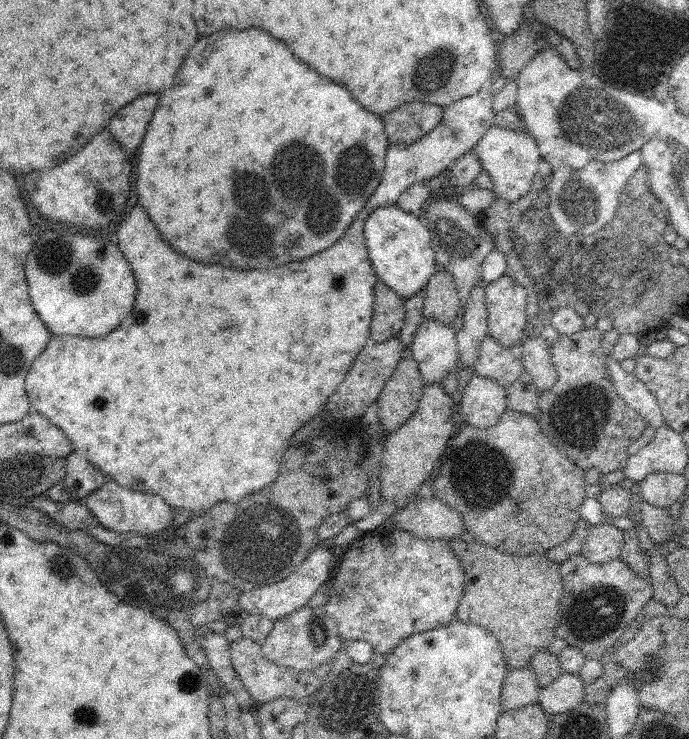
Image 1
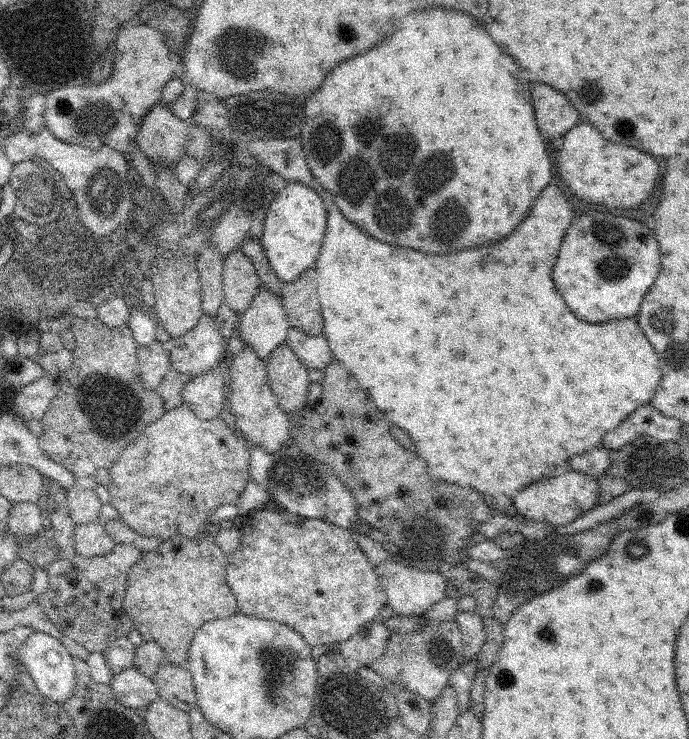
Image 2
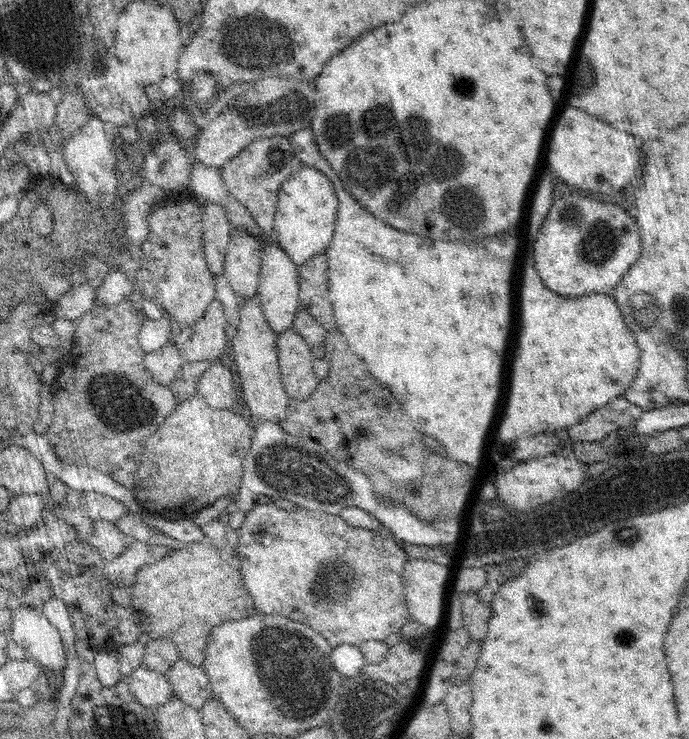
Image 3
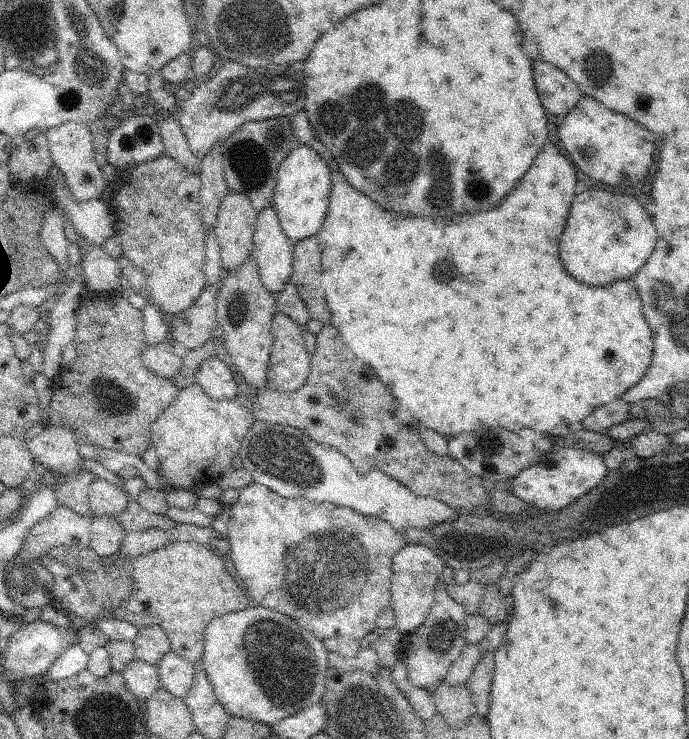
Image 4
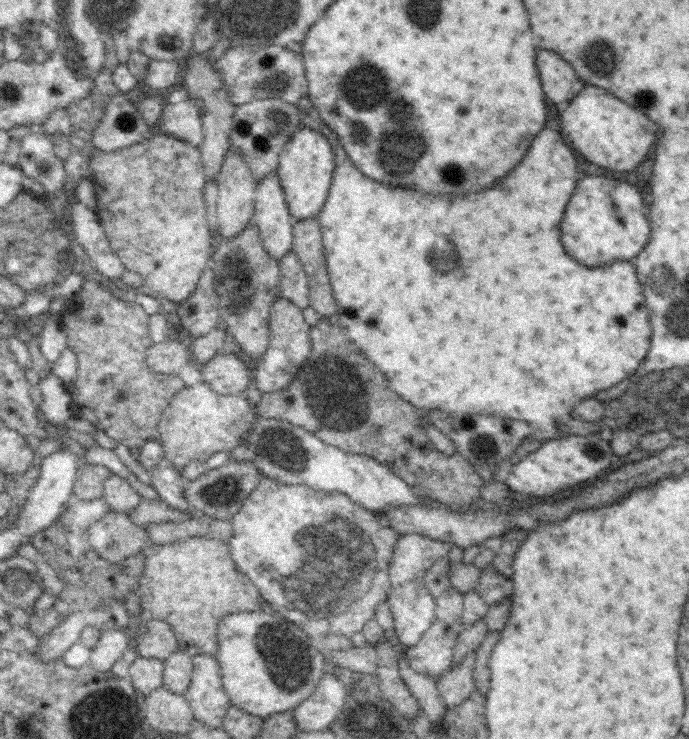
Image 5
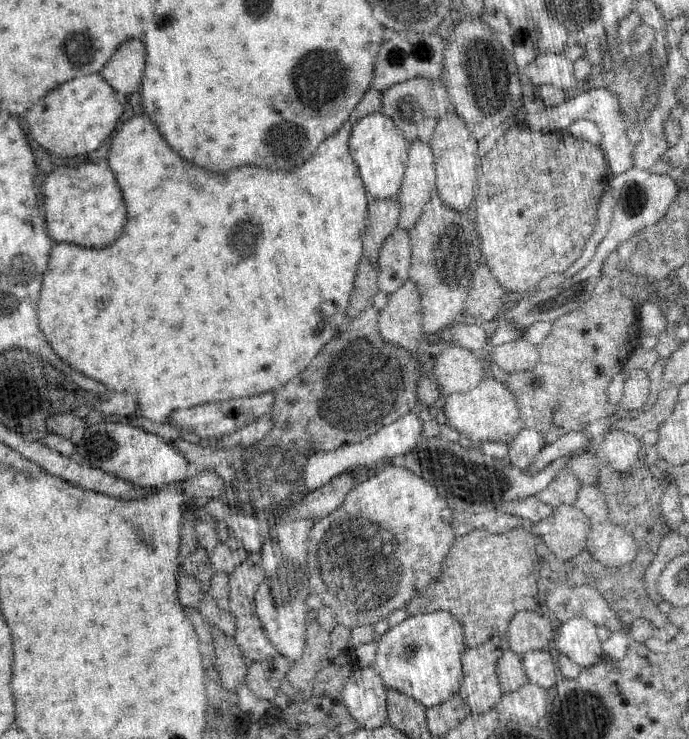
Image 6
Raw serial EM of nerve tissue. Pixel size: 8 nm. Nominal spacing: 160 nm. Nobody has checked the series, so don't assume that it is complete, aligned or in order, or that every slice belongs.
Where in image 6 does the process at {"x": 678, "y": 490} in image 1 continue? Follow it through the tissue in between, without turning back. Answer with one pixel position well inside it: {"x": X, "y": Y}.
{"x": 681, "y": 440}

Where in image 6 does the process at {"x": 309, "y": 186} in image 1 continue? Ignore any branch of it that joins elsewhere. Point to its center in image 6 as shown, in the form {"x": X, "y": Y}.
{"x": 255, "y": 57}

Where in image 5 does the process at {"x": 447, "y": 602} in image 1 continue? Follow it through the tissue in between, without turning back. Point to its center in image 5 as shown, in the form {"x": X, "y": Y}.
{"x": 321, "y": 562}

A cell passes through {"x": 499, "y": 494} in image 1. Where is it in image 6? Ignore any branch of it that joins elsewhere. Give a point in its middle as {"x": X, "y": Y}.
{"x": 491, "y": 413}

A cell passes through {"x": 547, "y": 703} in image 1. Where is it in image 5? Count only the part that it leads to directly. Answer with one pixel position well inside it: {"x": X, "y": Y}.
{"x": 145, "y": 675}

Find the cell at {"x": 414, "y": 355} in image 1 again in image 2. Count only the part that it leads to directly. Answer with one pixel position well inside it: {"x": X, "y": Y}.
{"x": 264, "y": 325}

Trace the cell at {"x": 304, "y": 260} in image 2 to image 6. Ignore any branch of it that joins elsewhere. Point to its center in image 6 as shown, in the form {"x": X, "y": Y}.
{"x": 378, "y": 146}

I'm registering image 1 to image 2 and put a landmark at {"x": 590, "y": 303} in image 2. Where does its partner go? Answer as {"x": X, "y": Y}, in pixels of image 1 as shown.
{"x": 98, "y": 303}

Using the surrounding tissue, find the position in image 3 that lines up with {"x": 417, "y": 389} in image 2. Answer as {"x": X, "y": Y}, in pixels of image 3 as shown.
{"x": 434, "y": 394}

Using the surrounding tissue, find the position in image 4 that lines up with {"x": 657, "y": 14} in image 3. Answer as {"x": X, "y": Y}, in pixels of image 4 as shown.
{"x": 672, "y": 19}

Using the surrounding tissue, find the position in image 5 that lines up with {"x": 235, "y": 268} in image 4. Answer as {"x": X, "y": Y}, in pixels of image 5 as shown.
{"x": 235, "y": 268}

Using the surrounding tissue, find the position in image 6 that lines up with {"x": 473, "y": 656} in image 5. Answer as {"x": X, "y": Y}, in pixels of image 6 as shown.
{"x": 215, "y": 656}

